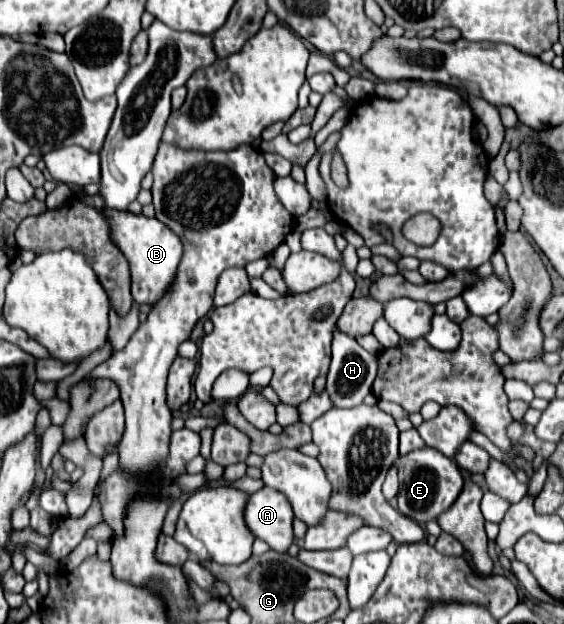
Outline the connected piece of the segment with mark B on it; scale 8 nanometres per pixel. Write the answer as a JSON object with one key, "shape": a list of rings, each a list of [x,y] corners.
{"shape":[[[105,210],[105,216],[111,222],[111,238],[119,246],[119,250],[129,260],[131,268],[131,294],[137,304],[157,304],[175,284],[179,262],[183,256],[181,238],[167,228],[157,218],[145,218],[143,214],[135,216],[131,212],[127,214],[111,214],[111,210]]]}

